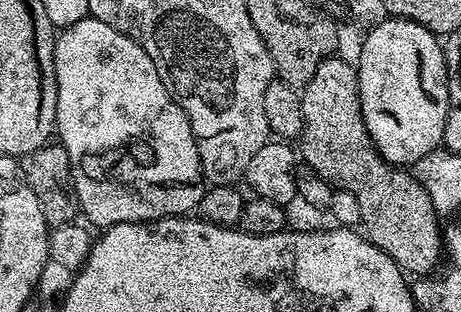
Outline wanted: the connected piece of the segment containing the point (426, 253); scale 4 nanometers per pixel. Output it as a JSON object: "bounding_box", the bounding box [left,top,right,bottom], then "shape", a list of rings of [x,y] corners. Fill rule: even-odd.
{"bounding_box":[300,58,443,277],"shape":[[[337,58],[324,59],[319,69],[315,69],[315,77],[300,92],[303,109],[300,158],[304,166],[315,169],[338,192],[353,194],[364,234],[399,264],[402,272],[428,277],[443,263],[443,227],[437,224],[437,211],[412,173],[396,163],[388,163],[377,152],[363,121],[356,66],[350,60],[348,63]]]}

